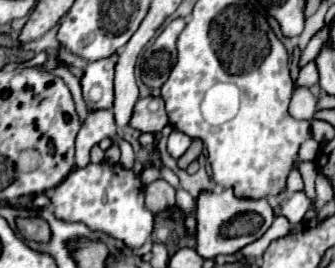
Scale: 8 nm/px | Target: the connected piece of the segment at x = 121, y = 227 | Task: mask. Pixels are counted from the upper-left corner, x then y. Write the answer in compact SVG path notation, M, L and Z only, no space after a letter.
M100 162L74 168L56 190L50 192L50 200L58 220L84 222L90 230L118 238L128 248L140 248L152 234L154 214L144 206L144 184L132 170L120 164Z

